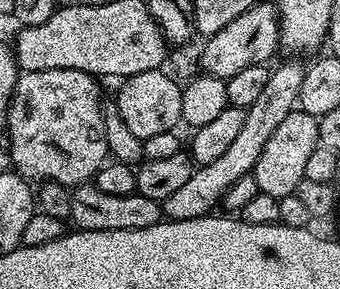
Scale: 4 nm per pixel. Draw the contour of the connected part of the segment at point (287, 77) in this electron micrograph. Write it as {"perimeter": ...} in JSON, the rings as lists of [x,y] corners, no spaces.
{"perimeter":[[[300,61],[288,62],[292,63],[280,63],[269,70],[266,86],[254,100],[254,105],[246,108],[242,129],[238,132],[237,139],[226,149],[226,153],[222,153],[218,161],[210,161],[210,165],[197,166],[186,185],[180,186],[172,196],[162,200],[163,214],[169,220],[200,219],[204,215],[213,214],[221,206],[224,194],[230,187],[243,175],[251,173],[258,156],[262,154],[262,148],[266,146],[266,141],[270,141],[270,136],[274,134],[274,129],[282,125],[282,121],[290,112],[297,110],[306,67]]]}

